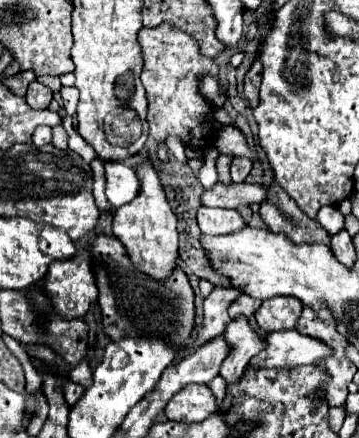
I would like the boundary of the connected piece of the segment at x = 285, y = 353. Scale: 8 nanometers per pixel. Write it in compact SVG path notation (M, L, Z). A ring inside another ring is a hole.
M274 331L266 337L266 349L250 359L254 367L294 369L316 365L334 355L334 349L320 339L312 339L298 331Z

